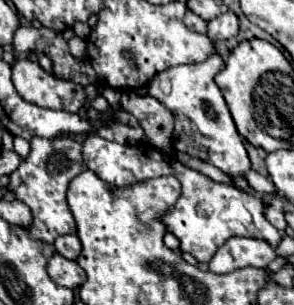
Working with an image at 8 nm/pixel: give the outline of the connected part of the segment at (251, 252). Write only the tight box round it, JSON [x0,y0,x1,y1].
[210,236,276,274]

